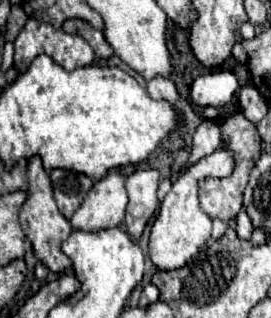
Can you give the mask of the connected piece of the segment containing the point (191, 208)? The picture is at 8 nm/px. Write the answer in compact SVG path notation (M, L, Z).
M222 146L196 162L184 176L180 176L178 182L172 184L172 190L166 194L160 212L152 224L150 234L150 260L156 264L158 270L176 270L182 268L192 256L198 254L198 250L206 244L212 230L212 218L202 212L198 202L198 182L208 176L228 176L234 168L234 156L232 152L224 150Z

